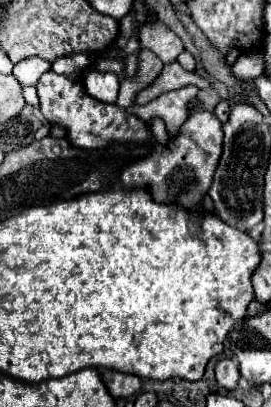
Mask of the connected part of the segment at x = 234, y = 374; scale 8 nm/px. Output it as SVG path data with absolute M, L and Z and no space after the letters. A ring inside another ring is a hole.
M222 359L216 365L216 381L226 387L226 389L234 389L238 385L240 379L240 371L238 365L232 359Z

